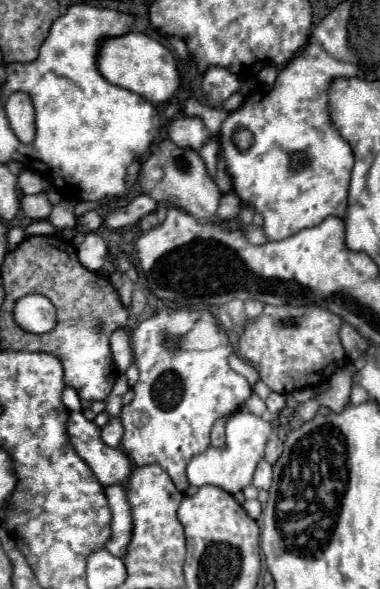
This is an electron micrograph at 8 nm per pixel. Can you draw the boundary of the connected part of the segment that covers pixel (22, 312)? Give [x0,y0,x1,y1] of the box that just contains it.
[16,295,56,333]

